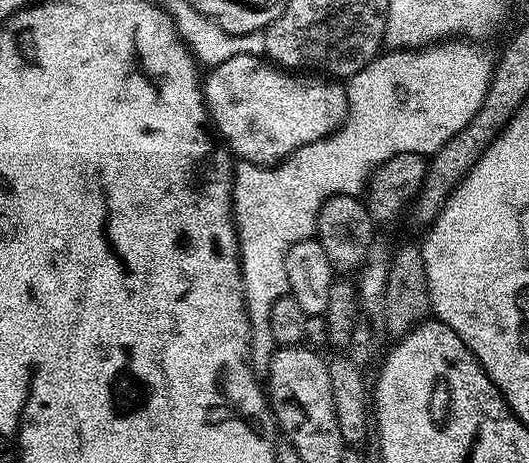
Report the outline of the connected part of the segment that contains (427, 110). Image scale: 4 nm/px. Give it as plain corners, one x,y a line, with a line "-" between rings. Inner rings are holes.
448,38
438,43
430,43
427,47
418,50
413,48
404,48
396,51
384,51
382,55
378,55
374,60
370,60
356,76
350,77
346,81
347,90
347,118
342,126
336,132
330,132
325,138
321,138
317,142
309,142
305,146
301,146
293,154
289,154
279,164
248,164
239,162
234,165
233,179
231,181
231,209
235,215
235,233
239,235
239,265
241,266
241,274
243,275
243,293
245,294
245,302
247,303
247,317
249,318
249,326
251,327
251,341
249,342
249,354
251,355
251,369
253,374
260,380
266,381
269,374
269,362
273,362
273,354
277,347
273,338
273,329
269,327
269,313
273,311
273,302
277,302
277,298
288,295
289,278
285,270
285,258
289,254
289,250
293,246
297,246
297,242
302,240
310,240
316,235
315,223
319,217
319,211
323,203
331,196
359,196
367,187
368,180
371,179
372,172
379,165
385,163
389,158
393,158
397,154
417,154
424,158
430,158
436,152
441,150
441,146
445,146
445,142
449,142
449,138
453,134
457,134
461,128
469,126
469,108
467,112
467,88
479,88
475,101
471,104
472,111
481,110
481,106
485,102
485,92
489,90
491,85
491,74
493,71
493,56
486,52
474,39
471,38

